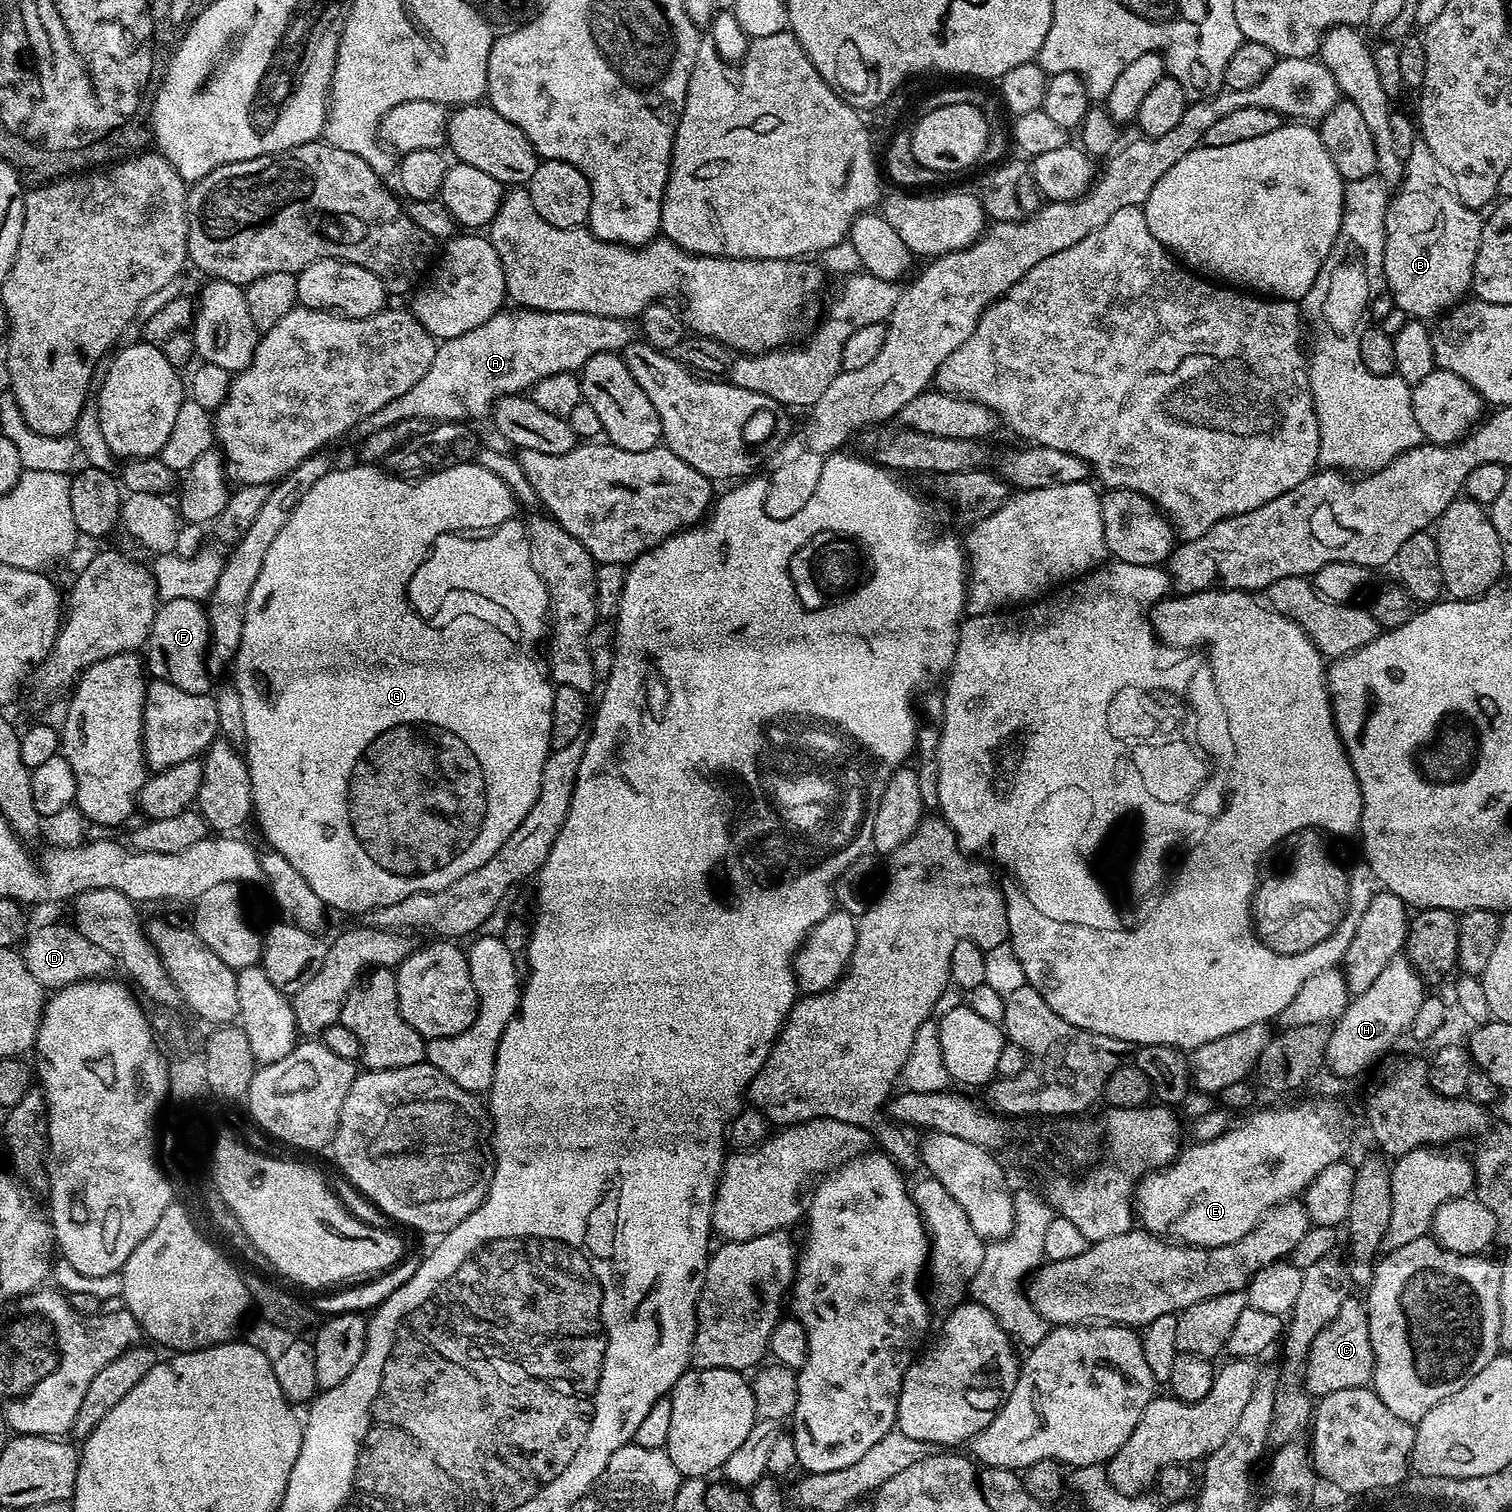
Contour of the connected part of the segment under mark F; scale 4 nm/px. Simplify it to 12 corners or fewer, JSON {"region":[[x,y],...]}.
{"region":[[174,598],[156,609],[146,668],[186,694],[213,690],[208,613]]}

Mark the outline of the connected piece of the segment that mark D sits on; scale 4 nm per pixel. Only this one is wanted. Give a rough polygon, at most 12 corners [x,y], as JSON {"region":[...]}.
{"region":[[44,924],[22,944],[46,990],[107,977],[114,961],[75,927]]}

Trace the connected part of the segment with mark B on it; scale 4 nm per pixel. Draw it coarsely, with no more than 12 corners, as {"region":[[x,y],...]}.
{"region":[[1422,138],[1384,215],[1395,307],[1432,320],[1471,289],[1479,213]]}

